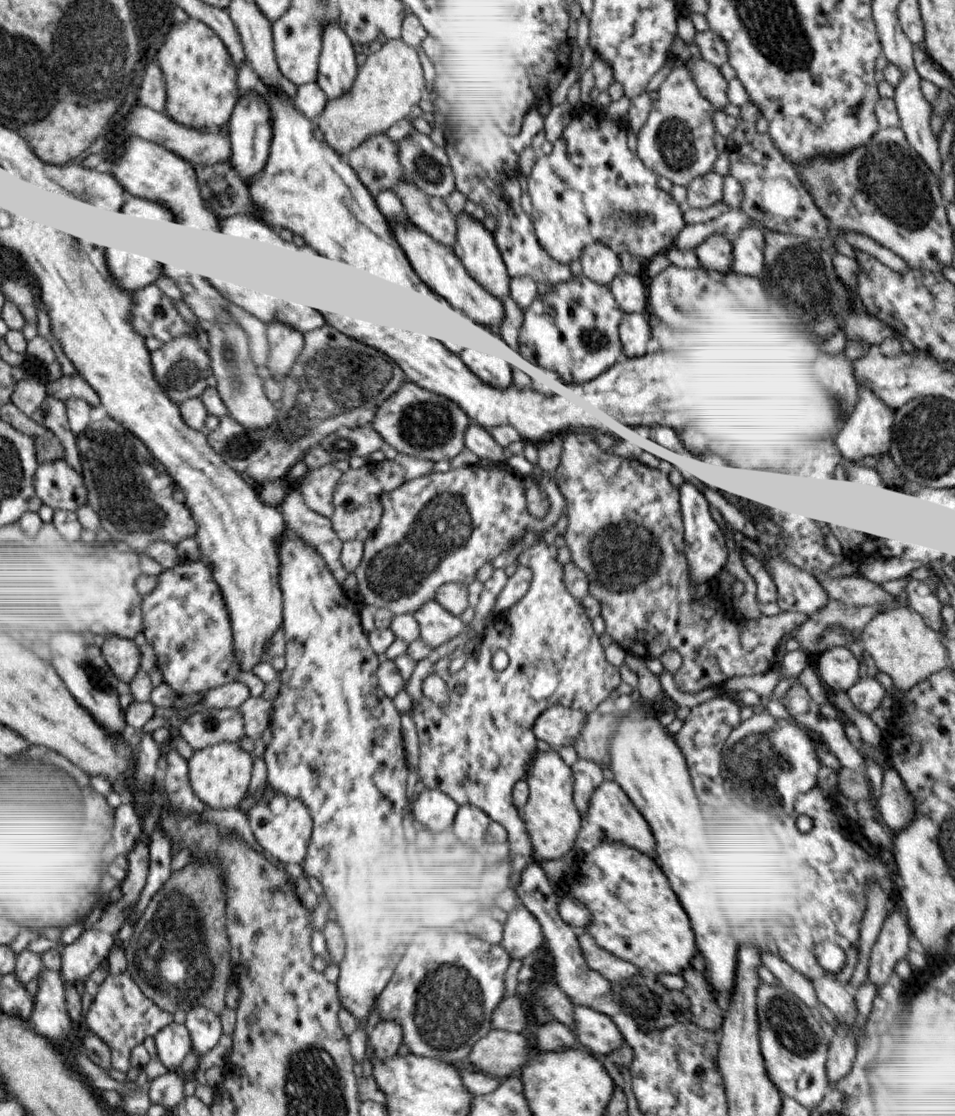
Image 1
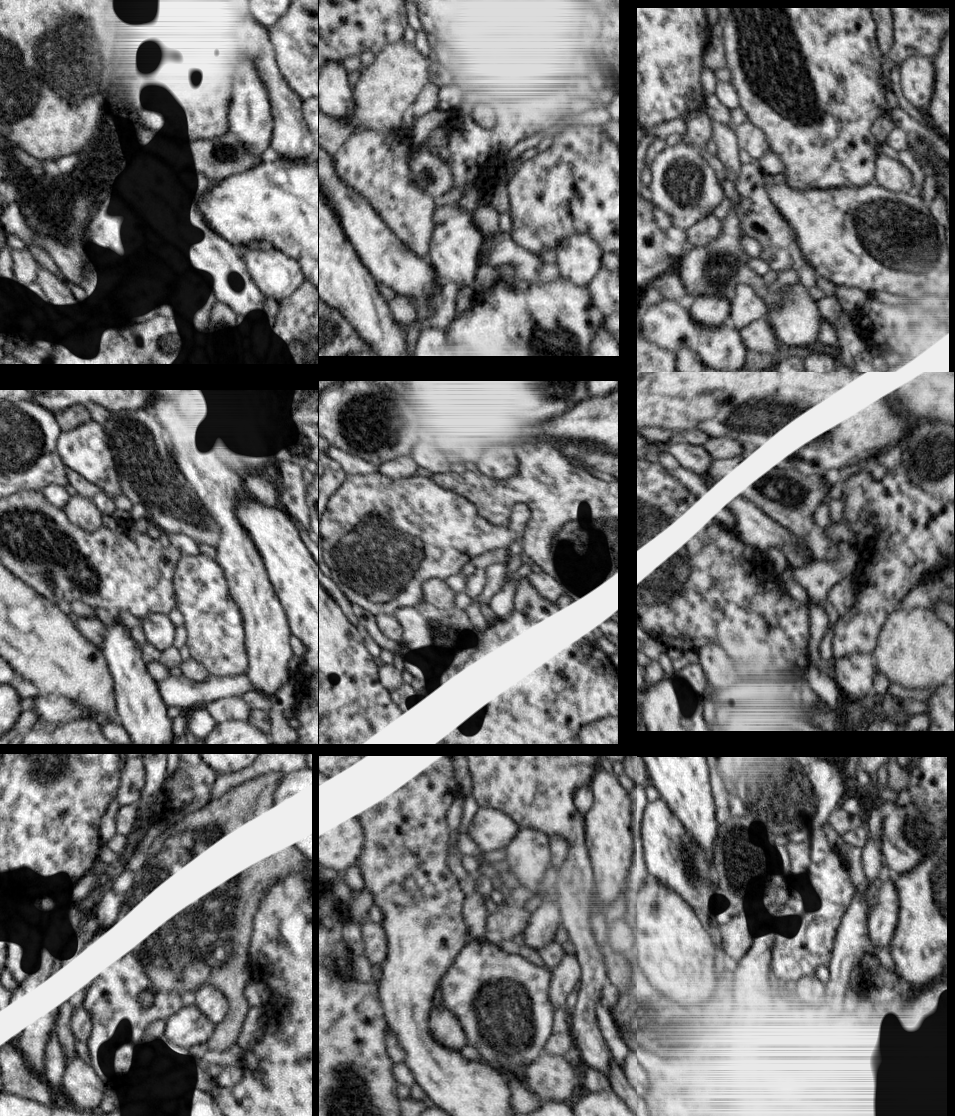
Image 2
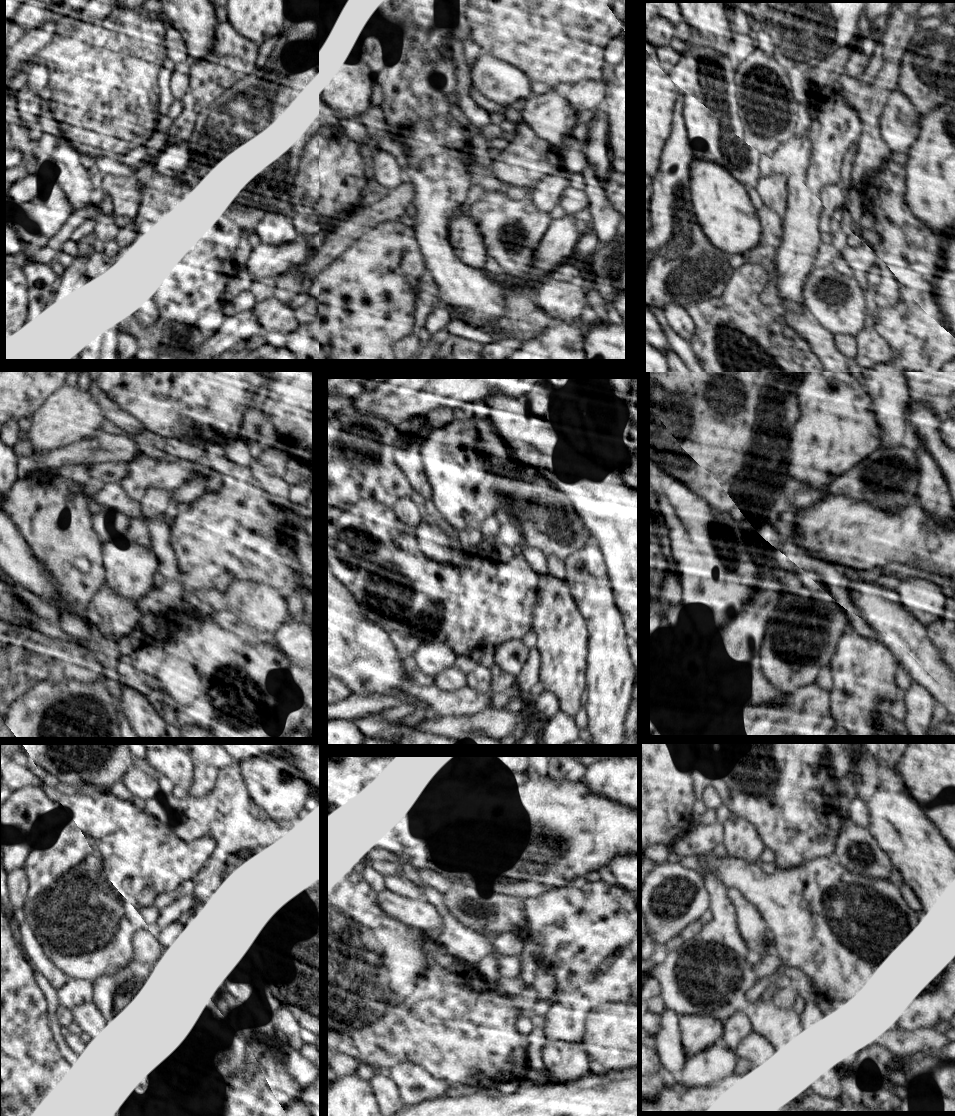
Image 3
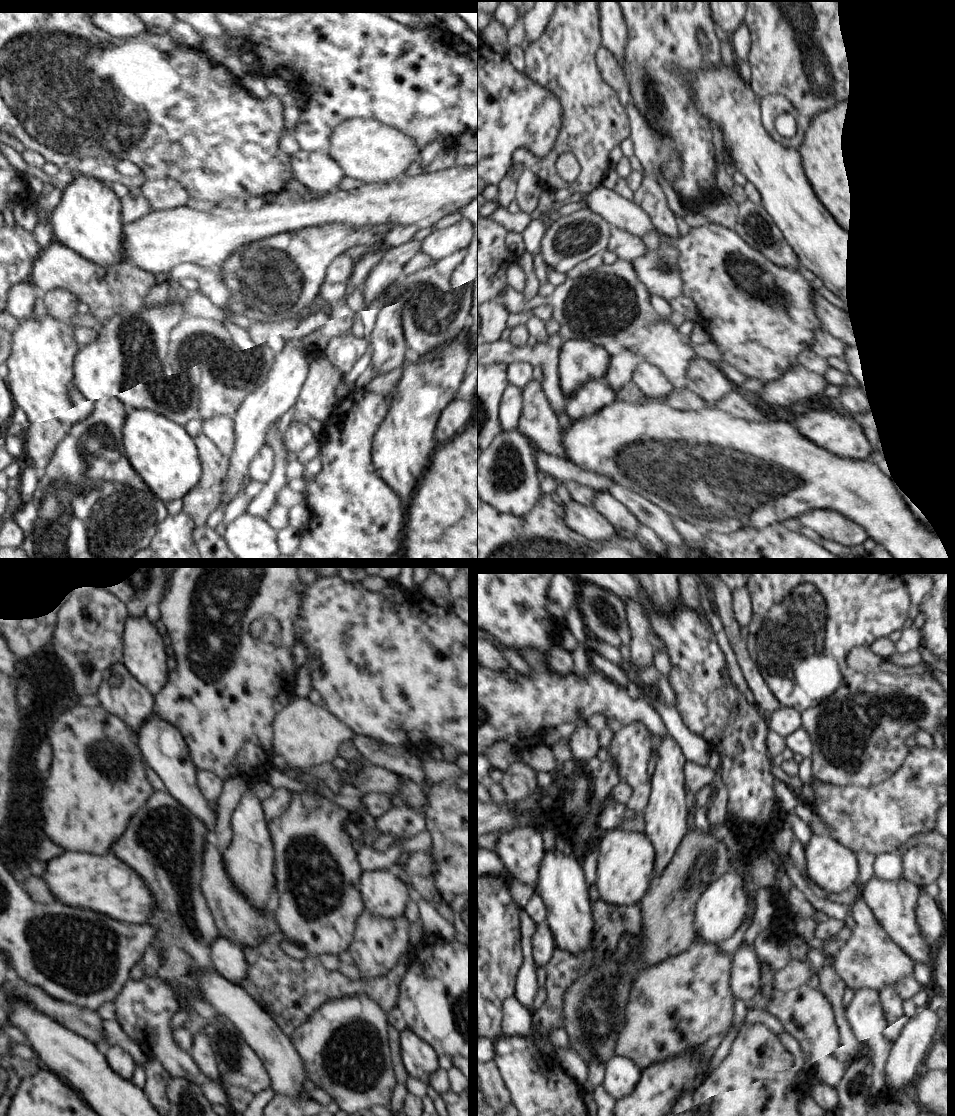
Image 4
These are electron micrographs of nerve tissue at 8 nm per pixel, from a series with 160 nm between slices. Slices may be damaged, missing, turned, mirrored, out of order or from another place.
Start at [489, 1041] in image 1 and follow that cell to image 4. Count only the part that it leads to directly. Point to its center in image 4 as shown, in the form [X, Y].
[939, 1091]

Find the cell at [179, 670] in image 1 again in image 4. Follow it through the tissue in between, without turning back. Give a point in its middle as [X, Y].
[633, 748]

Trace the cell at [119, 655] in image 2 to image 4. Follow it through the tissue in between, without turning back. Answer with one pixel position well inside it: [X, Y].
[566, 898]

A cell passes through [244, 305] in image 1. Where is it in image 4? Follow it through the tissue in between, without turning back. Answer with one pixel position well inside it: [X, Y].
[229, 960]

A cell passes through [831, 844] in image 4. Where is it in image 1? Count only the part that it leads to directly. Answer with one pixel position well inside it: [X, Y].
[436, 811]

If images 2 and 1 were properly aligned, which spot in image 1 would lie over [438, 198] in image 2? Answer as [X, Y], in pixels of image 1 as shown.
[463, 200]

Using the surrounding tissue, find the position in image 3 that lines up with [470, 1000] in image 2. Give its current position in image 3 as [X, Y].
[480, 229]

